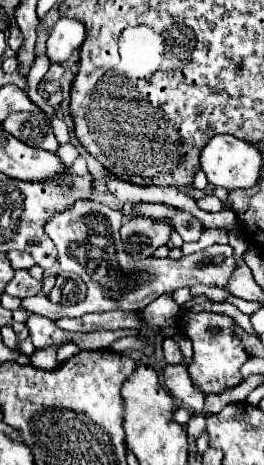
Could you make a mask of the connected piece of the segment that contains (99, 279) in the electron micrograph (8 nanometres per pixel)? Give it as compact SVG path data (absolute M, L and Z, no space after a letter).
M76 200L74 206L56 212L52 218L48 218L44 230L58 248L60 266L66 266L66 270L76 272L86 282L88 294L84 302L74 306L64 306L64 308L56 308L56 304L52 304L50 300L40 300L40 294L36 294L32 298L22 300L22 308L34 314L42 314L50 320L62 316L80 318L88 312L106 312L106 310L142 310L160 294L178 290L182 286L208 284L208 286L224 288L234 268L238 268L230 244L226 246L214 244L206 250L184 256L178 262L170 258L150 258L144 260L142 264L134 264L128 256L120 256L124 254L120 246L120 232L118 232L122 222L124 222L122 212L92 200Z

